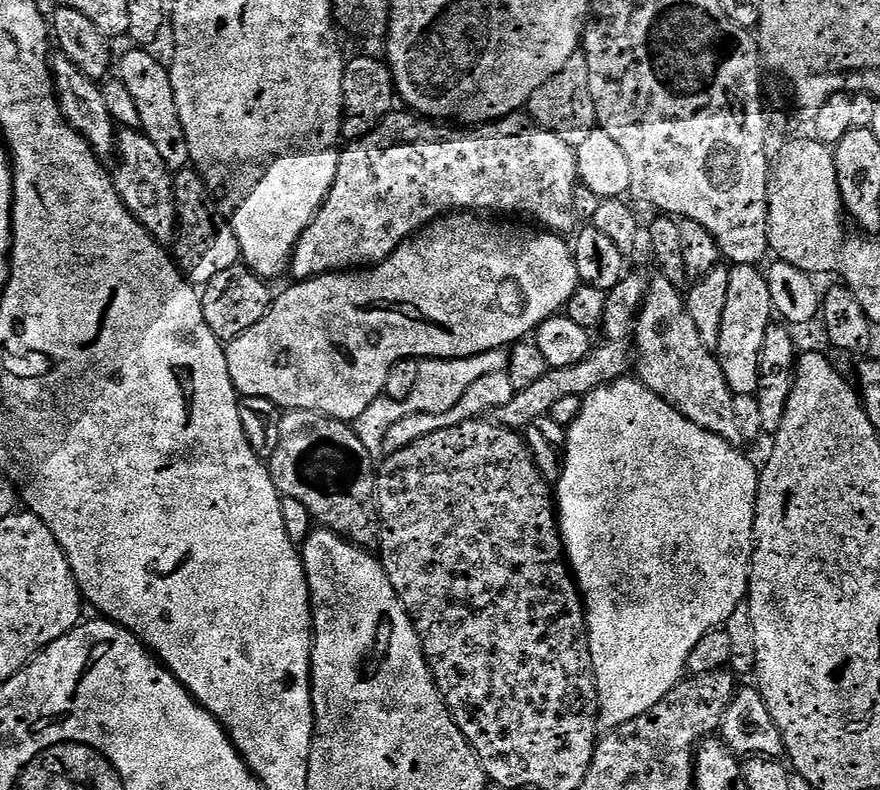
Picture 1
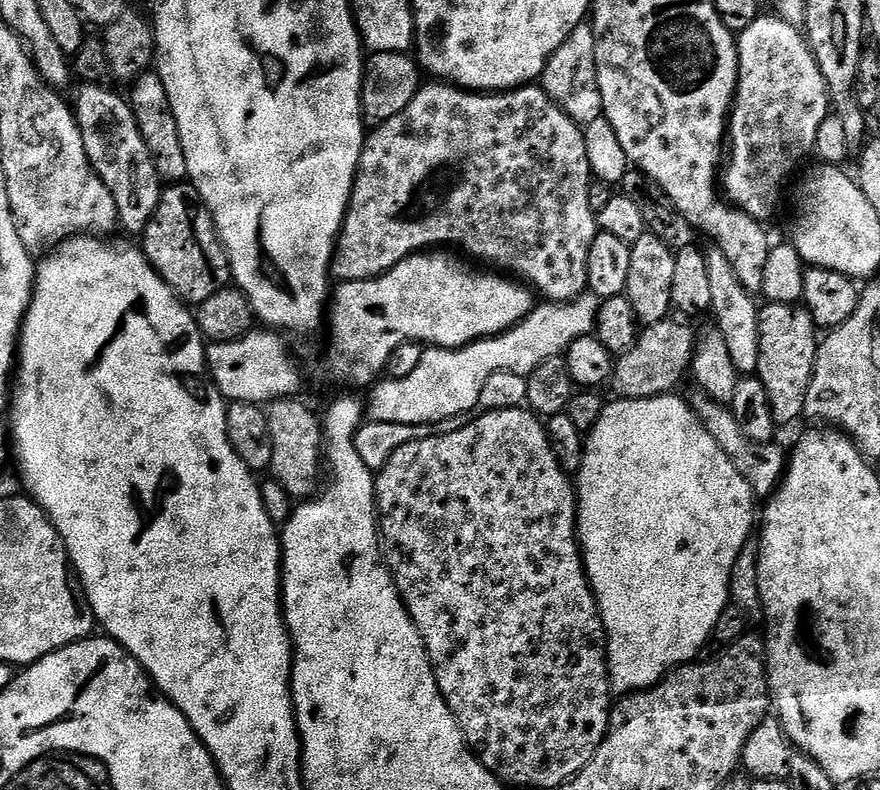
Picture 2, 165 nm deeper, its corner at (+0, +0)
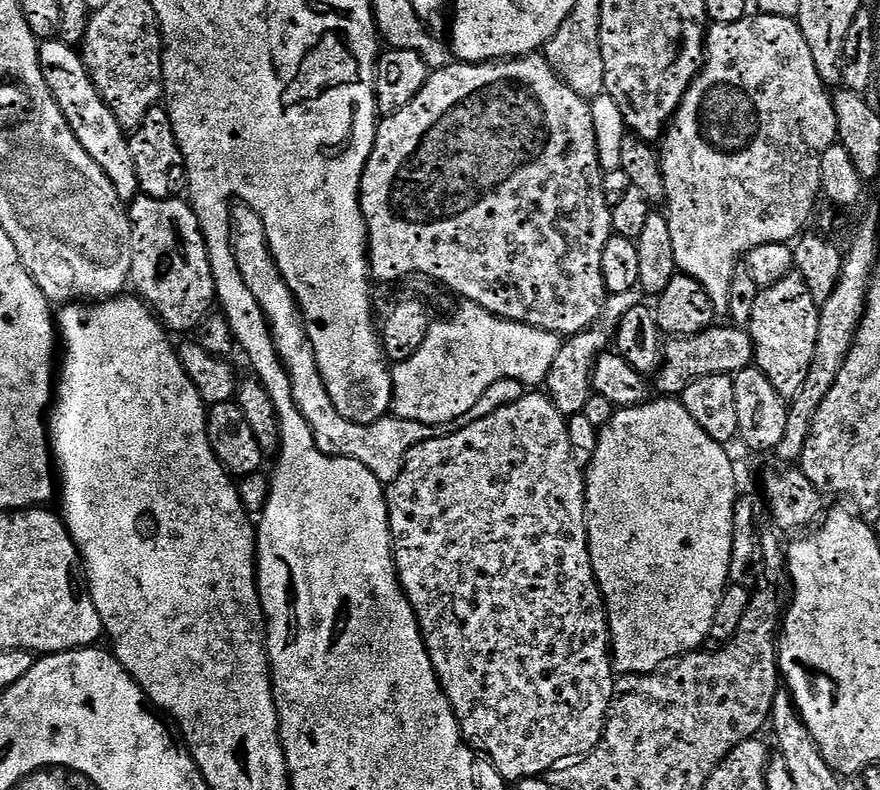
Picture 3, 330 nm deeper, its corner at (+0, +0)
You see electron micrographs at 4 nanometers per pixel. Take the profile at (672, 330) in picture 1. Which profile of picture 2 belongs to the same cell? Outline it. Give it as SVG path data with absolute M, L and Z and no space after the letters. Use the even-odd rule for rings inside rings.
M699 390L693 393L693 396L690 396L692 413L700 419L700 425L704 427L706 434L710 434L710 438L714 438L718 446L722 446L722 454L726 454L726 458L734 462L734 470L738 470L738 474L746 478L753 497L771 497L784 479L786 452L779 448L779 443L756 444L750 438L746 438L746 434L742 434L742 430L738 427L738 418L734 418L729 405L714 402Z

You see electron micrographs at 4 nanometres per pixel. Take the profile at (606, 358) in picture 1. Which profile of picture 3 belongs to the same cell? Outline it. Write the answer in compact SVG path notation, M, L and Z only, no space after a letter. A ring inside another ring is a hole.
M713 326L693 336L674 336L663 345L660 367L654 373L654 388L660 391L657 393L661 397L679 397L690 382L698 382L698 378L706 378L710 374L733 377L753 367L756 350L751 334L740 326L720 327Z

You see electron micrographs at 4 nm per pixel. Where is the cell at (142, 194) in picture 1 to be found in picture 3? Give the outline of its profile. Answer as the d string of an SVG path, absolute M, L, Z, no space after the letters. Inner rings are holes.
M45 40L40 44L40 65L42 78L46 78L46 86L50 86L50 94L58 102L70 130L82 142L82 150L102 166L106 178L118 190L118 198L131 202L141 195L138 170L134 170L134 154L129 133L114 118L110 106L98 94L94 82L84 65L84 57L73 45L55 40Z

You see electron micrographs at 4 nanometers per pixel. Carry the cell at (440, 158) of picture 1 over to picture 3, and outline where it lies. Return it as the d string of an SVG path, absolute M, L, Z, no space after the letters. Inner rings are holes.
M533 54L515 60L506 60L503 62L489 62L487 64L465 64L463 62L453 62L446 66L445 69L433 71L428 77L426 86L422 86L422 90L418 90L418 98L414 98L414 102L410 102L410 106L402 106L402 110L398 110L394 114L383 117L376 125L376 137L374 138L374 146L370 150L370 158L364 167L362 174L362 182L360 183L360 205L362 206L362 214L364 221L368 227L368 270L373 281L384 284L392 284L395 280L404 280L407 276L425 276L428 280L437 280L444 288L450 288L457 292L461 297L461 301L477 304L479 308L485 308L490 314L500 316L504 320L513 320L519 324L526 326L534 326L538 330L546 330L554 335L567 338L577 336L579 332L584 332L587 328L592 327L601 319L604 311L604 301L606 293L604 290L604 279L602 278L602 252L606 250L606 242L614 235L612 231L612 210L610 207L610 196L604 193L604 180L606 174L600 168L598 162L598 146L594 142L594 118L592 117L592 105L589 101L582 99L578 94L574 94L574 90L570 90L570 86L566 86L562 82L562 78L558 78L558 74L554 74L554 70L548 65L548 61L543 55Z

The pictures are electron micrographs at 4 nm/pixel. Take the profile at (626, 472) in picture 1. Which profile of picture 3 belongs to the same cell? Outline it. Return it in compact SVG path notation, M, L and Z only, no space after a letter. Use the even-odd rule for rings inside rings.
M652 398L649 399L646 404L630 406L629 408L617 408L616 412L610 418L610 422L606 422L606 426L600 429L598 450L594 450L594 458L588 463L584 477L584 497L588 503L588 549L590 550L590 562L592 563L592 569L596 575L600 592L604 596L604 607L608 609L608 634L610 637L614 668L617 673L627 674L633 672L634 674L642 674L643 672L652 672L658 666L665 664L670 658L685 656L687 652L697 651L697 649L703 645L704 639L710 634L710 626L714 622L714 614L718 610L718 602L724 597L724 590L729 587L730 584L728 571L730 570L734 509L736 509L738 491L736 492L736 468L732 465L731 458L728 457L728 451L729 449L725 447L725 445L714 442L714 438L710 438L710 434L706 434L706 430L702 430L702 426L698 426L698 422L694 422L694 418L690 418L686 406L680 403L679 399L676 398Z

